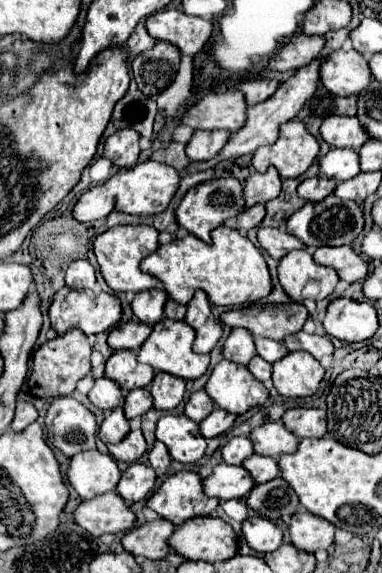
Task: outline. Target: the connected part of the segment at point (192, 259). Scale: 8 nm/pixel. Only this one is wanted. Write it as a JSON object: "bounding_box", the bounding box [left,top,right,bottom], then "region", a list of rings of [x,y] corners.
{"bounding_box":[141,225,273,307],"region":[[[225,225],[213,231],[213,239],[215,245],[207,245],[193,235],[173,239],[169,245],[159,245],[153,255],[143,259],[141,269],[157,275],[169,297],[183,305],[191,301],[197,289],[203,289],[213,305],[249,307],[251,303],[255,305],[265,299],[273,291],[273,285],[263,253],[237,229],[229,229]]]}

